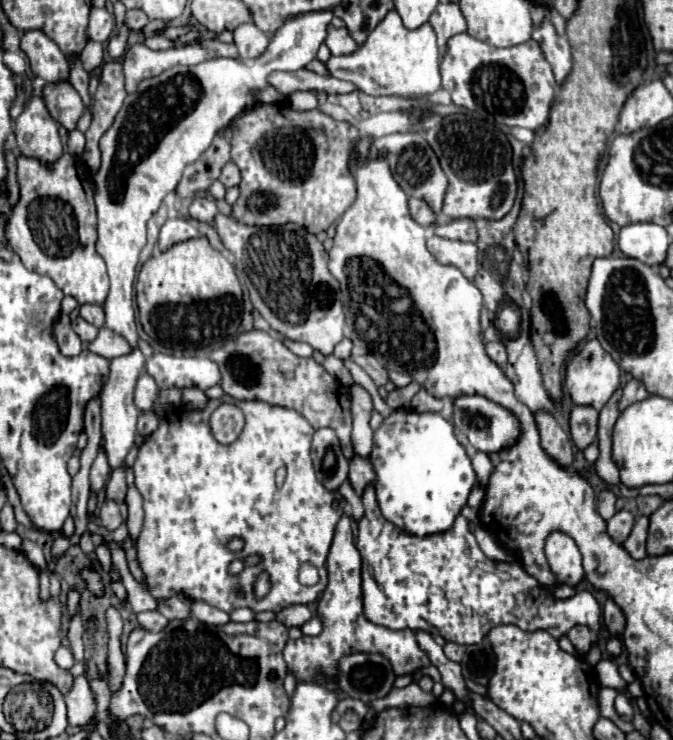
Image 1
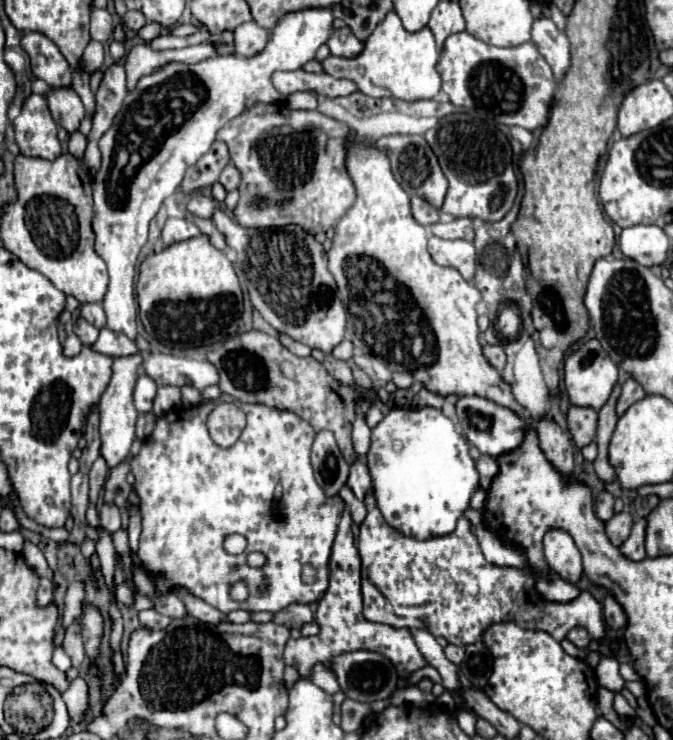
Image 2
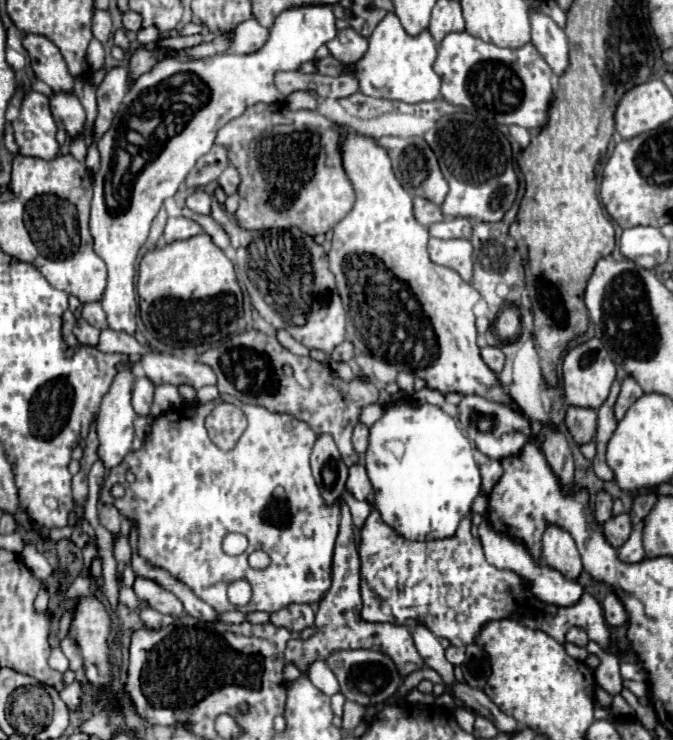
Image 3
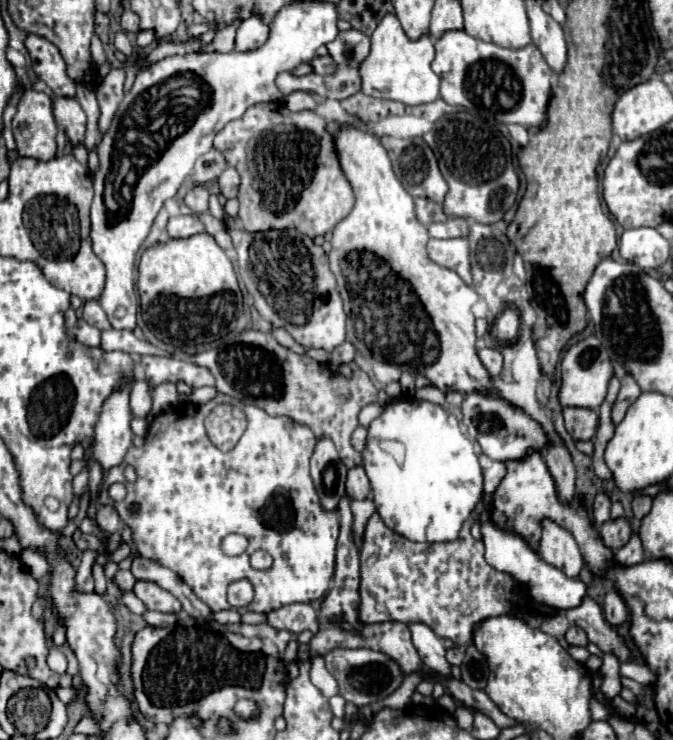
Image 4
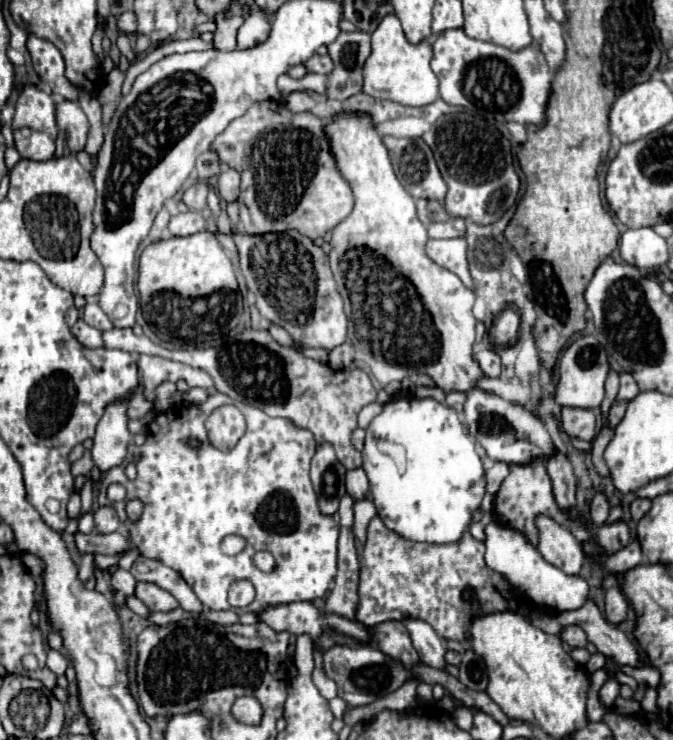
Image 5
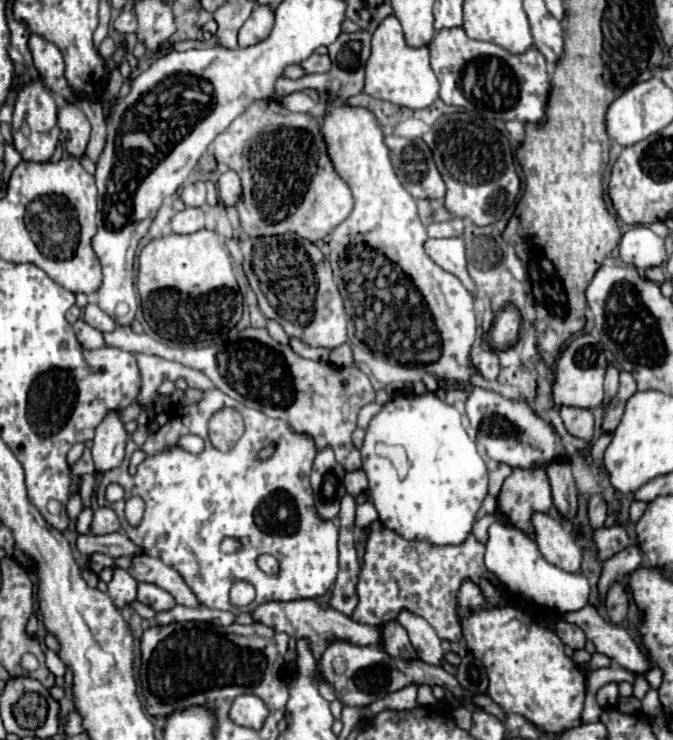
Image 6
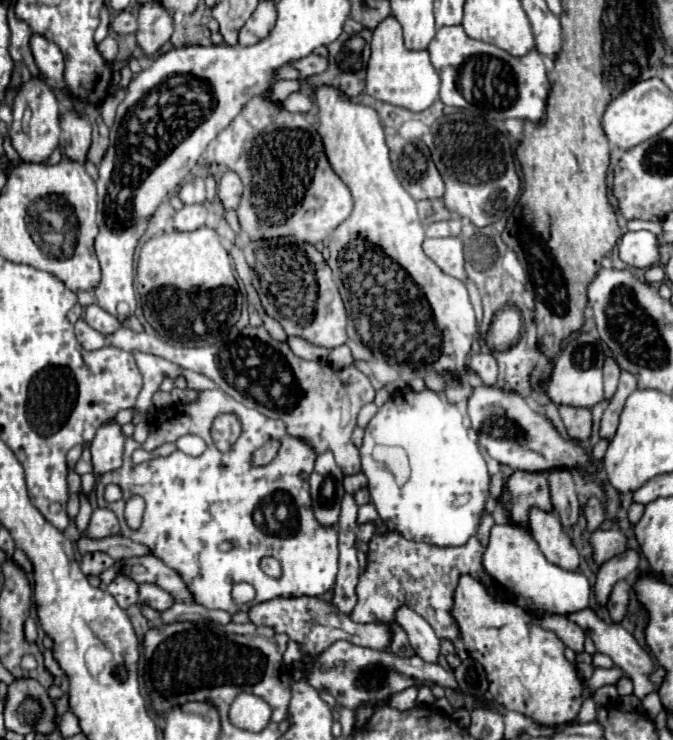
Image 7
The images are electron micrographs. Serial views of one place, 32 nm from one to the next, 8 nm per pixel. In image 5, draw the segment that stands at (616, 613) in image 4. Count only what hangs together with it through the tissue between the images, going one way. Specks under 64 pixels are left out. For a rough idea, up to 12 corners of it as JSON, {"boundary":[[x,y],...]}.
{"boundary":[[618,584],[606,590],[608,622],[626,618],[628,602]]}

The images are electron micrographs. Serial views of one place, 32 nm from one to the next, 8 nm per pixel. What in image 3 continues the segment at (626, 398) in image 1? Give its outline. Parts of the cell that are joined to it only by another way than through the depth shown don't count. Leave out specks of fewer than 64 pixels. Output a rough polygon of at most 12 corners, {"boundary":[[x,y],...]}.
{"boundary":[[632,376],[622,382],[614,414],[622,420],[626,410],[644,394]]}

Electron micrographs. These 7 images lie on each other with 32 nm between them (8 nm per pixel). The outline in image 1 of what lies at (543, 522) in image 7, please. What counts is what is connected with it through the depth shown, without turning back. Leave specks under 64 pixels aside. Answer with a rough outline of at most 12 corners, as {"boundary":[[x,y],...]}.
{"boundary":[[552,532],[546,558],[558,582],[584,580],[582,556],[570,536]]}

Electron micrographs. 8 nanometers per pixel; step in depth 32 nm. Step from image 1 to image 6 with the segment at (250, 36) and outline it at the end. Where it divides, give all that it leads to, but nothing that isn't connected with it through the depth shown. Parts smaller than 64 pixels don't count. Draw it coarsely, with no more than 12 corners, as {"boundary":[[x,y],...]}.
{"boundary":[[256,4],[238,32],[238,46],[268,38],[274,12]]}

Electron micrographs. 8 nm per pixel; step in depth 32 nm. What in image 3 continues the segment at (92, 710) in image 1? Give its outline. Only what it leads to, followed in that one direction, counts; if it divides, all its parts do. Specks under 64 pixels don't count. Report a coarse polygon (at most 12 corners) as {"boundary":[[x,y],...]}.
{"boundary":[[74,681],[59,693],[68,710],[80,708],[83,686]]}

